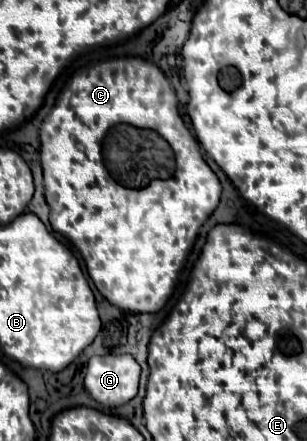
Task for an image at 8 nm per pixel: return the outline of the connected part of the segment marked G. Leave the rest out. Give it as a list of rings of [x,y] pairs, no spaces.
[[[95,355],[89,359],[85,389],[103,407],[119,407],[137,395],[141,367],[131,355]]]

